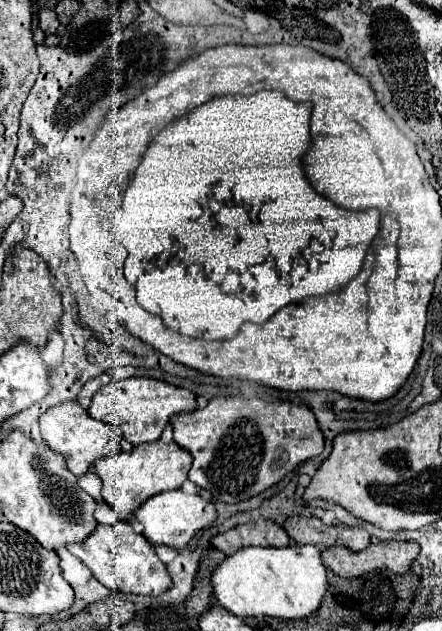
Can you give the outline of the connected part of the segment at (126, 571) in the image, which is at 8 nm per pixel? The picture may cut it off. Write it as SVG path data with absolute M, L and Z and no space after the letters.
M117 522L111 526L97 524L97 530L93 530L85 542L71 544L67 550L111 590L131 594L161 594L171 588L171 578L165 564L159 560L149 540L143 534L137 534L129 522Z

